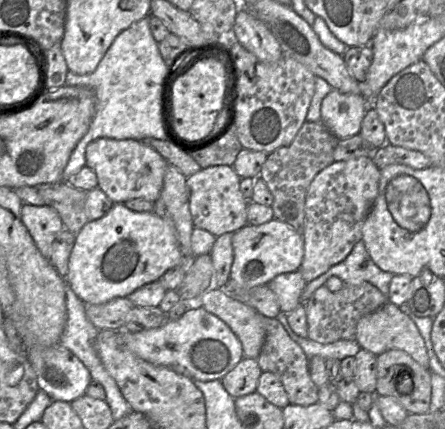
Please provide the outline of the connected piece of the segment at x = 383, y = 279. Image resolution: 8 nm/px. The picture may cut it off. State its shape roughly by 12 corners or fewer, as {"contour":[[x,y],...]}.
{"contour":[[363,241],[328,271],[307,283],[305,303],[332,276],[344,284],[369,282],[388,297],[393,274],[381,270]]}

